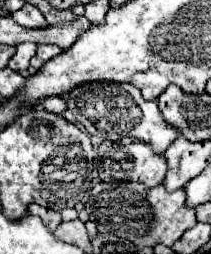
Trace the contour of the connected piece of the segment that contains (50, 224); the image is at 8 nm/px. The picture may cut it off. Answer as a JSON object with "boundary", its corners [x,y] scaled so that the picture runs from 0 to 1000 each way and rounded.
{"boundary":[[[147,803],[147,811],[137,811],[137,843],[185,850],[242,913],[251,913],[251,906],[270,898],[270,882],[289,874],[289,843],[280,843],[280,835],[232,827],[232,819],[204,819],[204,811],[185,811],[185,803]]]}

